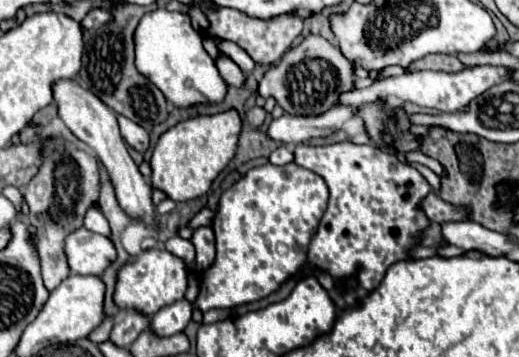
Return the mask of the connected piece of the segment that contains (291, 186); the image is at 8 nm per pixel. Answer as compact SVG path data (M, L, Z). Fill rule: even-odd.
M264 164L248 170L232 188L228 188L218 204L212 228L216 234L216 260L200 276L200 296L194 302L202 312L212 308L234 308L254 300L262 300L276 292L284 280L294 276L306 262L310 236L326 210L328 188L324 178L298 164L272 166Z

